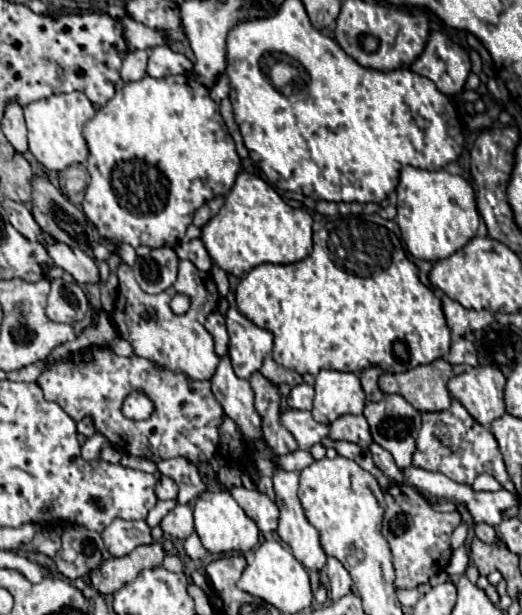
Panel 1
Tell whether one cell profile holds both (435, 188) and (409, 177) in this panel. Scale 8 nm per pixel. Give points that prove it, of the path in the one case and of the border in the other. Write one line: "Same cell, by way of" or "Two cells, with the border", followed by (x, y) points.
Same cell, by way of (422, 187)

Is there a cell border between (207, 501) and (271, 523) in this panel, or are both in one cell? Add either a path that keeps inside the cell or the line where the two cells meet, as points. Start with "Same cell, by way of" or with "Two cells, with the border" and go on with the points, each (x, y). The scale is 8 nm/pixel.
Two cells, with the border (229, 489), (232, 496), (242, 506), (244, 512), (256, 523), (262, 534)

